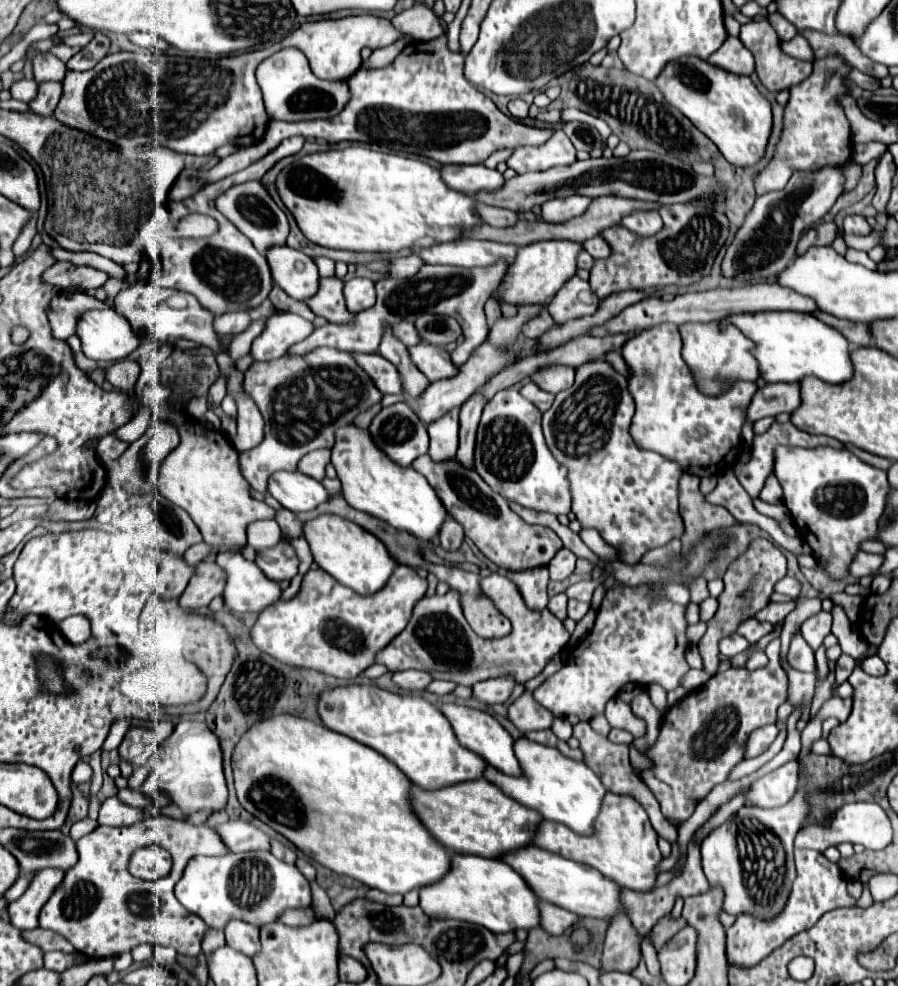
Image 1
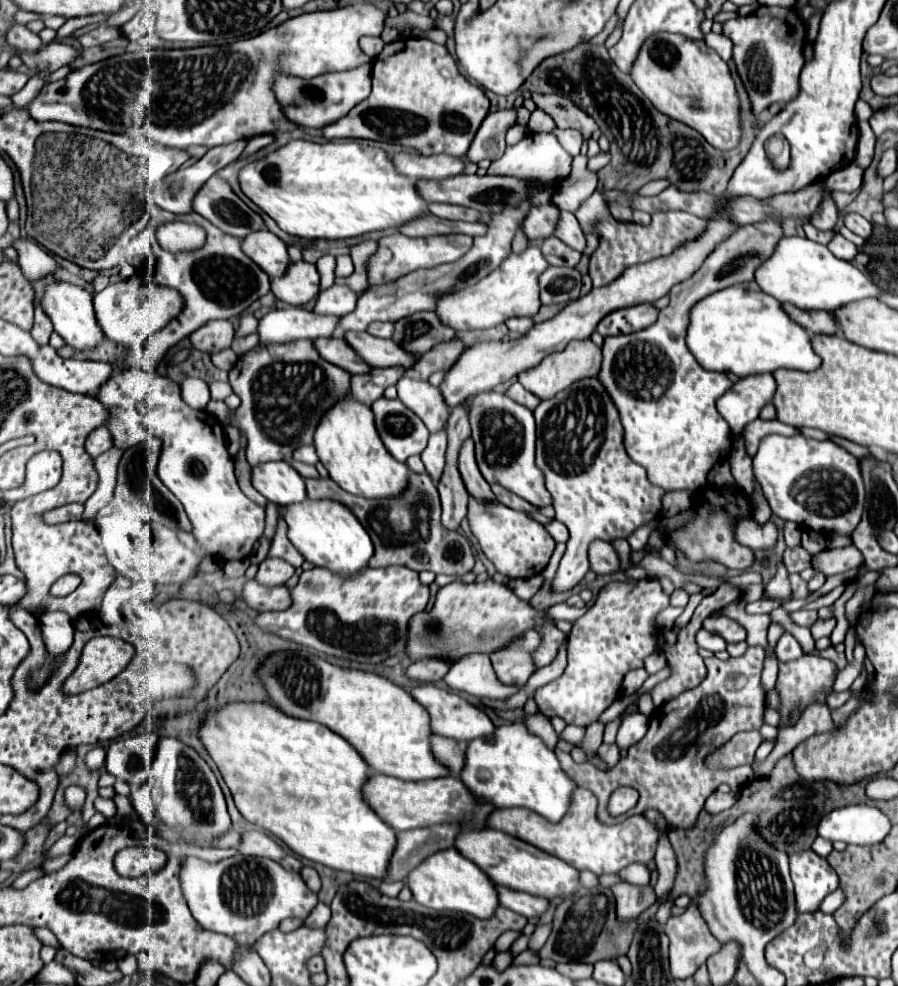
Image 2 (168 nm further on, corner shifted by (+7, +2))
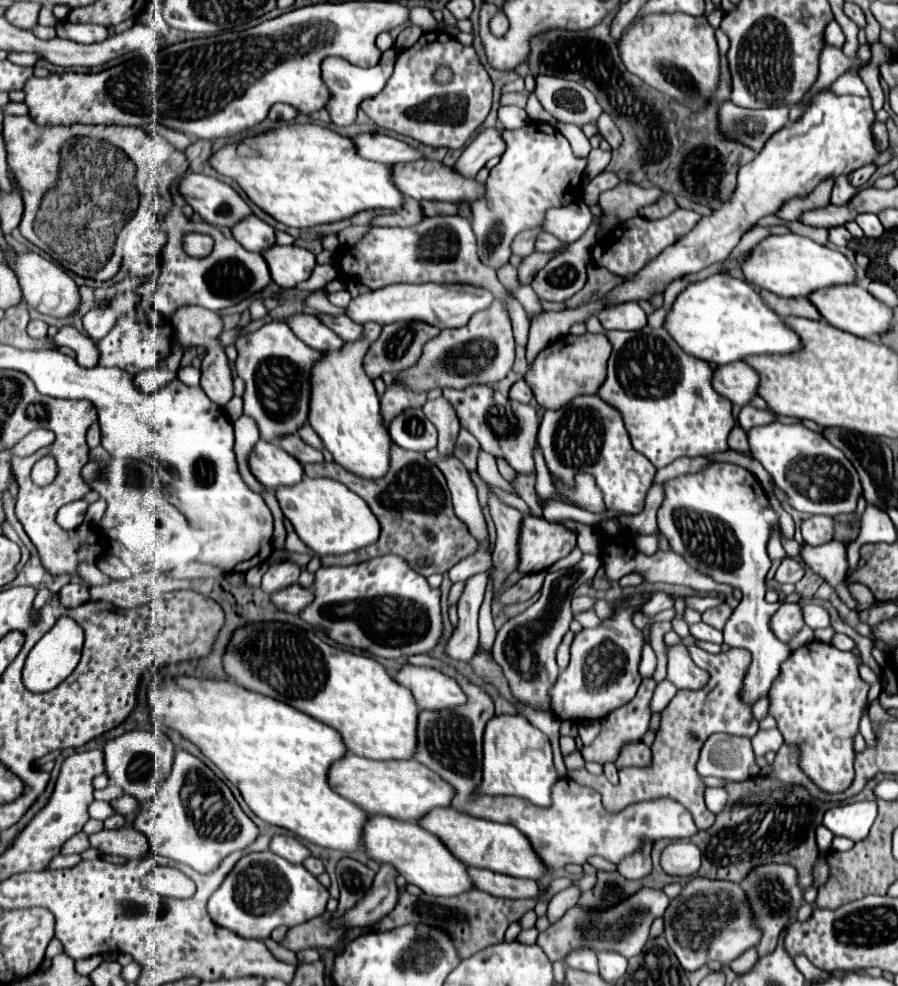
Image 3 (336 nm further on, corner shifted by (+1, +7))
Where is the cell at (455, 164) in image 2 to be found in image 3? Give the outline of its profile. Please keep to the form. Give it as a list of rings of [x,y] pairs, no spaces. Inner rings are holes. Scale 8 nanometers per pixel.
[[[358,134],[352,138],[352,142],[356,144],[356,152],[360,152],[360,156],[368,158],[368,160],[376,160],[382,164],[396,164],[396,162],[408,162],[408,160],[418,160],[422,158],[422,154],[408,146],[406,142],[388,136],[388,134]]]

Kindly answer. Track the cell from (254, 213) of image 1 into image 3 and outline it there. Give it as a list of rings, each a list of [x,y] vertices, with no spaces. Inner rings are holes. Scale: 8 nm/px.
[[[204,174],[184,176],[180,180],[178,192],[204,222],[218,228],[230,228],[252,214],[248,204],[234,188]]]

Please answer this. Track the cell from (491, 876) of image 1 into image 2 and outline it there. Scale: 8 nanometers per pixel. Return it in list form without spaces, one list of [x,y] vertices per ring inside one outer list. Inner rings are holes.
[[[450,847],[446,851],[438,851],[426,861],[422,861],[410,875],[408,875],[408,885],[414,895],[414,899],[420,905],[426,905],[430,909],[438,911],[456,911],[456,913],[468,913],[478,919],[494,917],[500,901],[498,901],[498,891],[492,879],[478,869],[470,859],[460,855],[456,847]]]

